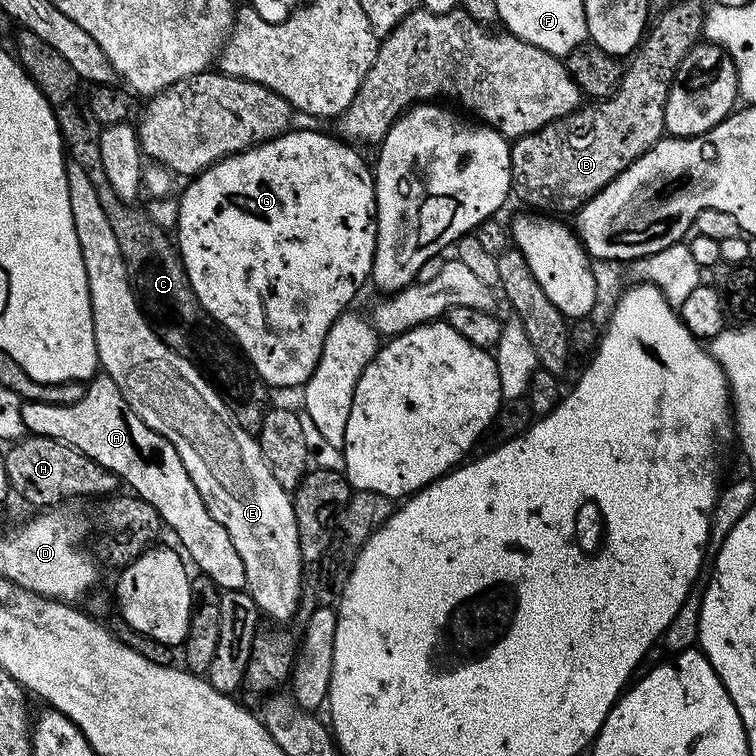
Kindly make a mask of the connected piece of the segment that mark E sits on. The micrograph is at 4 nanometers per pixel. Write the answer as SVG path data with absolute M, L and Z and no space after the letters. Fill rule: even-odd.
M69 163L68 185L70 186L70 214L74 214L74 234L78 234L78 246L82 250L82 262L86 266L86 278L88 279L88 289L90 290L90 306L92 307L92 317L94 318L96 358L103 375L114 378L114 382L118 386L118 390L122 390L122 398L126 398L130 410L134 410L134 414L138 414L138 418L142 418L142 422L146 422L146 426L150 426L158 434L162 434L162 438L166 438L172 443L174 450L178 450L178 458L182 458L182 466L186 466L186 474L190 474L190 478L194 482L198 494L204 500L206 510L210 510L214 522L218 522L224 527L226 534L230 534L230 542L234 542L234 550L238 550L238 558L242 558L242 566L246 570L246 591L254 598L254 602L260 607L261 613L267 619L268 616L272 620L290 619L295 614L296 607L300 604L300 583L304 580L304 568L306 568L306 561L300 556L298 526L294 518L294 506L292 505L291 495L280 485L278 478L274 478L274 474L270 474L270 466L262 454L259 439L249 429L244 428L237 422L230 414L230 410L226 410L222 398L218 398L216 389L212 387L211 383L206 379L205 373L197 365L193 364L191 360L182 358L175 350L164 345L164 341L161 340L160 335L152 327L148 317L144 315L140 307L140 301L137 300L135 292L132 291L132 284L128 281L126 262L122 262L122 250L118 250L118 238L114 238L114 230L110 226L110 218L106 218L106 210L102 210L102 202L98 202L98 190L94 190L94 182L90 182L88 172L82 170L82 166Z

